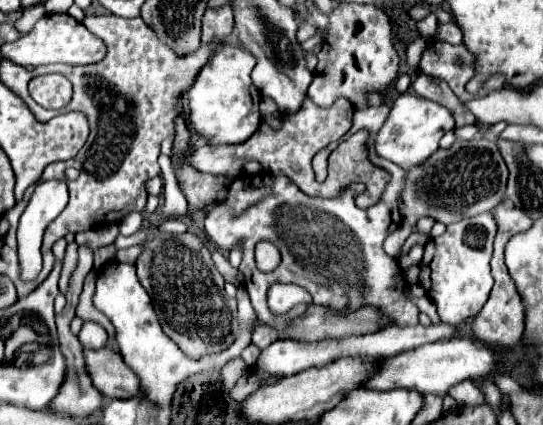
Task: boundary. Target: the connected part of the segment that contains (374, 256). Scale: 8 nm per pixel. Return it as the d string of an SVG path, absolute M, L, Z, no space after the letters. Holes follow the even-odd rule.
M387 103L355 111L351 129L342 137L353 135L359 129L369 129L367 148L369 159L389 171L391 181L383 199L369 207L359 209L355 205L355 195L351 189L341 191L341 195L323 199L305 195L293 181L285 175L243 175L235 179L229 187L227 199L217 203L205 219L207 237L225 251L241 247L243 261L239 271L245 275L245 289L251 297L253 309L259 321L283 331L291 317L305 313L305 305L295 305L285 315L273 315L267 305L267 291L273 283L293 283L311 293L313 303L331 305L335 309L359 309L363 305L375 305L387 313L395 325L407 327L417 325L419 309L403 295L403 277L397 261L383 251L383 241L393 227L393 209L405 185L405 171L395 163L379 157L374 148L374 139L379 127L385 123L391 107ZM259 241L271 241L281 251L281 265L275 271L263 273L255 265L255 245Z

